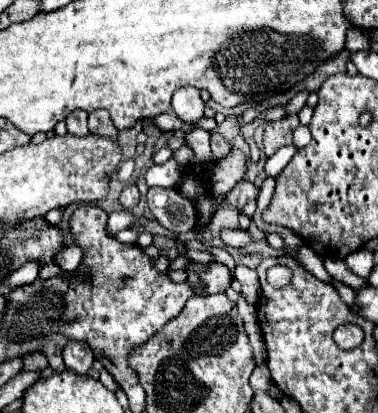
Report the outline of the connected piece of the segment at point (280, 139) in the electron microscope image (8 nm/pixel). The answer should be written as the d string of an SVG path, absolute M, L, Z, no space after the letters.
M297 114L285 116L275 122L267 122L265 134L263 134L263 152L271 156L277 148L287 146L293 142L293 130L299 126Z

